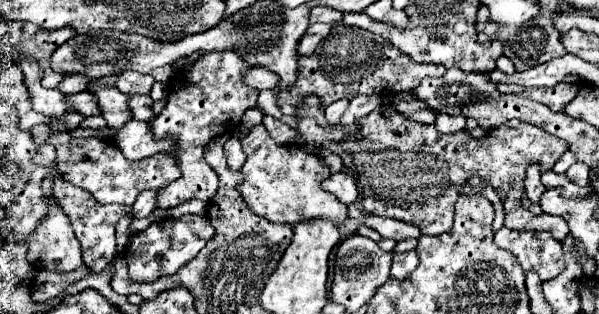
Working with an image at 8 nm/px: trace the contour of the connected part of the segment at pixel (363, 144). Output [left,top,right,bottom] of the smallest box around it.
[297,96,569,240]

